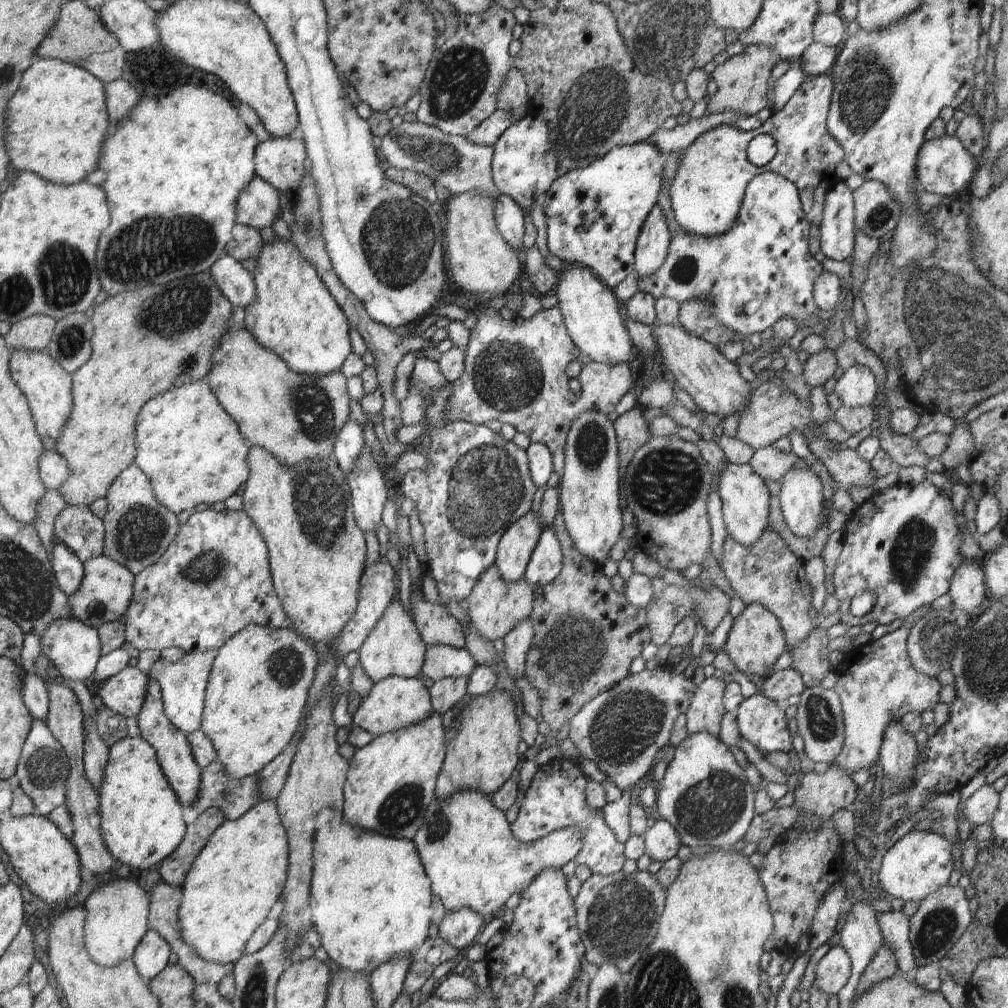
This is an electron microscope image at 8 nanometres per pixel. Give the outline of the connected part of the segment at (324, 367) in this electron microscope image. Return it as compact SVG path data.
M277 237L272 244L263 244L256 258L256 272L253 274L256 284L256 298L246 306L245 330L266 350L286 362L286 366L304 376L326 376L341 370L344 361L352 353L349 336L350 325L344 312L324 286L316 270L302 257L292 242Z

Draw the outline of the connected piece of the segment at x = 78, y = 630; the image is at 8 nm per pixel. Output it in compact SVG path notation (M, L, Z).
M77 619L54 620L40 636L42 655L56 668L59 676L76 682L89 683L102 655L102 642L98 630L85 626Z

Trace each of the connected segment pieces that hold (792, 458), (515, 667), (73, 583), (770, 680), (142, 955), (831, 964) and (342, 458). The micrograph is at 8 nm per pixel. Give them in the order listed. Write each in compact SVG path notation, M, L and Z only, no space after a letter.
M769 445L755 450L749 466L760 476L762 481L772 480L781 483L784 474L793 468L796 462L798 462L798 456L792 451L789 454L784 454Z
M522 620L504 636L504 652L501 655L505 672L514 679L525 674L525 659L530 649L534 630L530 620Z
M57 541L52 551L48 553L50 566L54 570L60 591L66 596L76 594L84 580L83 563L64 544Z
M793 669L774 672L766 678L761 695L770 698L773 702L784 705L791 696L801 696L806 690L802 676Z
M148 930L148 933L144 934L144 938L140 940L131 962L142 978L150 980L168 966L170 954L172 951L166 938L162 938L162 934L156 930Z
M841 945L832 947L816 968L815 984L824 994L828 994L829 998L836 996L848 983L851 966L850 958L844 948Z
M346 420L346 426L340 428L336 444L334 444L334 460L337 462L340 470L348 476L366 444L363 440L363 430L358 422Z

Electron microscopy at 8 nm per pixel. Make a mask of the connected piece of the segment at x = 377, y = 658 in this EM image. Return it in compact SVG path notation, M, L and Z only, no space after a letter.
M392 600L372 632L366 636L364 644L358 654L363 670L368 674L372 682L380 682L392 676L400 678L422 678L422 666L424 666L425 652L427 646L424 645L410 614L404 610L399 600Z

